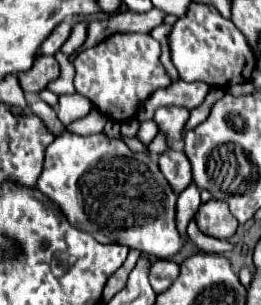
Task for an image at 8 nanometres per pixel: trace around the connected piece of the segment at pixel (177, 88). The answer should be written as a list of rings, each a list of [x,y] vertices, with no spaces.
[[[175,82],[169,88],[157,90],[139,110],[139,120],[149,120],[153,116],[153,112],[161,106],[181,106],[181,108],[189,108],[193,110],[195,106],[199,106],[203,102],[203,98],[207,96],[209,86],[207,84],[199,84],[199,82]]]

